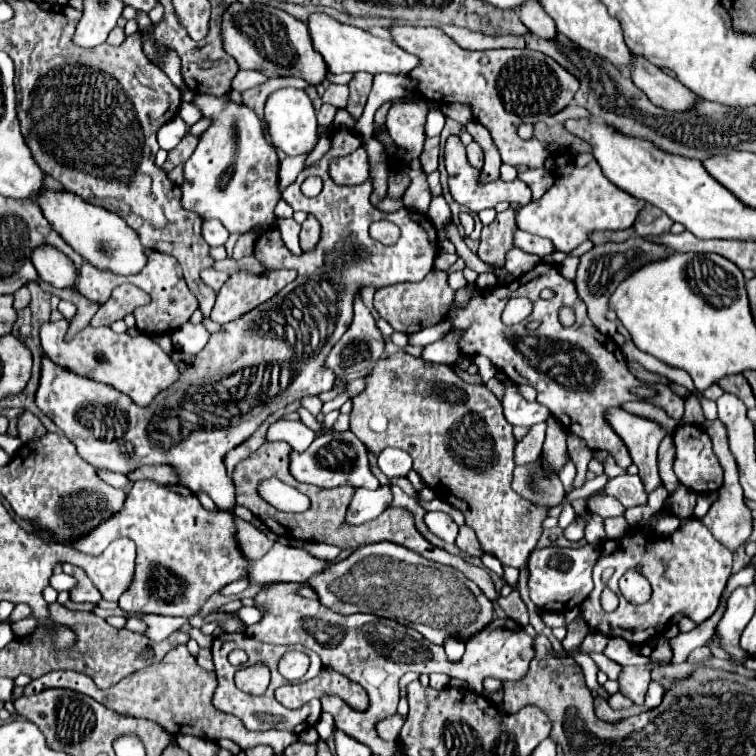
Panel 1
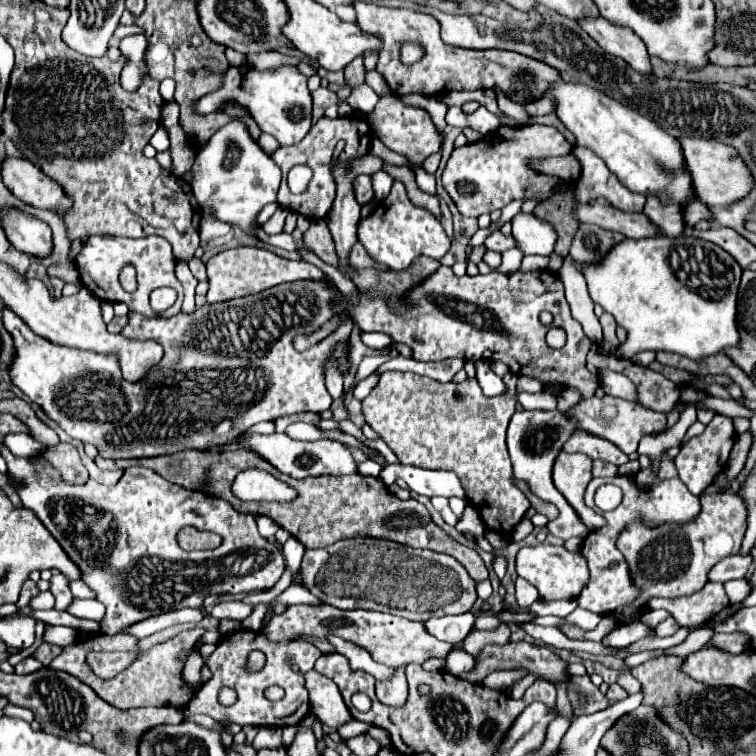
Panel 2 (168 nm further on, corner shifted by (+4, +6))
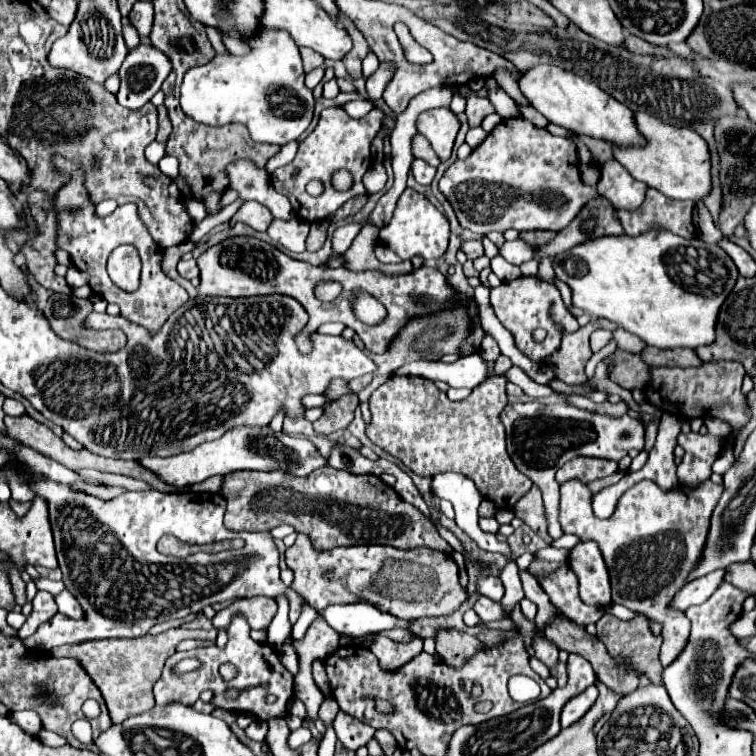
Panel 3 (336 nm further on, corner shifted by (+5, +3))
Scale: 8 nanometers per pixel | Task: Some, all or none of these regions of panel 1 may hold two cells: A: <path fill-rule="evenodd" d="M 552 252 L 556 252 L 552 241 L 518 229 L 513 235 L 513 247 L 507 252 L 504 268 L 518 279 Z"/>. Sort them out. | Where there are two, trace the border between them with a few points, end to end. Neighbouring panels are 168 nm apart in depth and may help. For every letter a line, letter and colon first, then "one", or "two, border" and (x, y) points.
A: two, border (513, 247), (516, 246), (530, 253), (535, 253), (540, 258)

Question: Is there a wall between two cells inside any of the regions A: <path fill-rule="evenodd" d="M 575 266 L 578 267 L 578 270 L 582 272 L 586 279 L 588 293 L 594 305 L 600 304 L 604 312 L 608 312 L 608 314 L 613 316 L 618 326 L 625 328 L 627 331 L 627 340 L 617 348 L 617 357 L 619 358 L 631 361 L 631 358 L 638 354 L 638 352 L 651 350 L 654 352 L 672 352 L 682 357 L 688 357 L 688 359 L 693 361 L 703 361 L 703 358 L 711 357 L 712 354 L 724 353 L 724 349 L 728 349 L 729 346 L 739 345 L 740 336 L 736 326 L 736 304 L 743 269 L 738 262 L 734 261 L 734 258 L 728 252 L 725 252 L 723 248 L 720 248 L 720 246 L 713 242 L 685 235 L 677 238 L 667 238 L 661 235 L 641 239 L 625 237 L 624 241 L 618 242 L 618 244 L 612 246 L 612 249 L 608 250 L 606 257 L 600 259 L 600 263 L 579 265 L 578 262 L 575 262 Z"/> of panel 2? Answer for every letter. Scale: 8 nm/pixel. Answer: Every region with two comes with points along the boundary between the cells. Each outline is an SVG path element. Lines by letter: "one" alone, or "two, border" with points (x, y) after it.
A: one

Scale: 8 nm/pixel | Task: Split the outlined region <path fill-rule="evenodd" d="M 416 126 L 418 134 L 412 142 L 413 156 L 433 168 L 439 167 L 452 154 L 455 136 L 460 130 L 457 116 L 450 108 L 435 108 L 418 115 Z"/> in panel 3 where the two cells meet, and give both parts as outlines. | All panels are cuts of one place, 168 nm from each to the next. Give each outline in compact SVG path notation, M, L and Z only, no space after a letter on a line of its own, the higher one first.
M440 107L421 113L416 126L418 134L429 141L439 160L447 161L452 154L455 136L460 130L459 120L450 108Z
M417 134L412 142L412 151L415 158L423 159L428 165L433 168L439 167L441 160L429 144L429 141L423 135Z

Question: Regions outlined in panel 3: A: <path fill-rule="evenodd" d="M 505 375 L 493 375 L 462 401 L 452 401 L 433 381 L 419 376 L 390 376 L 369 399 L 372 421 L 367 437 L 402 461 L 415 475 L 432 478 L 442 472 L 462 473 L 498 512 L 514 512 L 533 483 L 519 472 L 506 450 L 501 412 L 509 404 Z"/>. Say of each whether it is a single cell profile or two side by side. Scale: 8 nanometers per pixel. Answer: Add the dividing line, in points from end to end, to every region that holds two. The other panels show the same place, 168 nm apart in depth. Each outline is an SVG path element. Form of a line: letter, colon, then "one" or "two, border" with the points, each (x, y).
A: one

